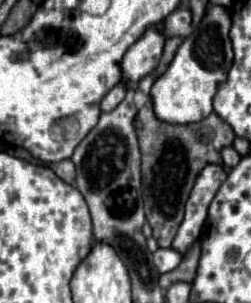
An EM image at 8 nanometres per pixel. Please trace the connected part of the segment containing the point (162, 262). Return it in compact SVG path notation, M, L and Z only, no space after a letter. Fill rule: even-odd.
M157 249L153 255L153 261L159 273L167 273L167 271L173 271L181 263L181 255L175 249Z

